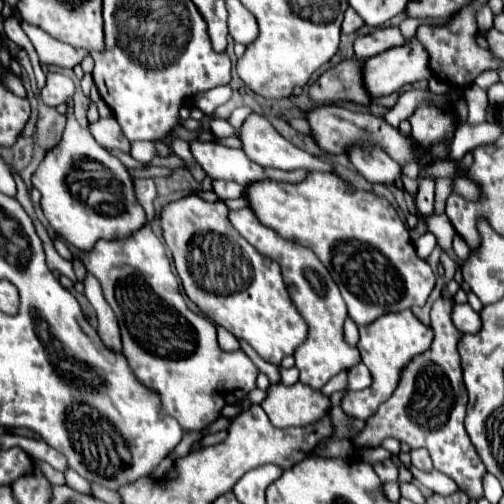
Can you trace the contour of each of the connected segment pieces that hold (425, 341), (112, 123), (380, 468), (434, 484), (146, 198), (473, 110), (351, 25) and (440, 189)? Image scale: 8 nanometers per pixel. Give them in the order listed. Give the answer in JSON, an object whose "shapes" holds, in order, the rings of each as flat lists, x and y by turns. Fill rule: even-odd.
{"shapes":[[[402,310,396,314,384,314,370,326,360,328,360,342,358,350,362,356,362,362,368,366,372,374,372,386,360,390,360,392,348,392,342,400,344,412,348,412,354,418,366,420,376,412,378,407,384,403,398,384,400,370,412,360,412,356,426,352,432,342,432,328,424,326,412,310]],[[100,118,96,122,92,122,90,126,90,134,94,136,94,140,110,150,122,150,126,154,130,154,130,142,126,140,126,136,122,134,120,126,116,124,116,118]],[[392,460,378,462,378,464,374,466,374,470,376,470,376,474,378,474,378,478,380,478,382,482,396,482,396,480,398,480,398,468,394,466]],[[407,466,407,468,411,471,413,479,419,481,433,493,449,496,459,490,451,478,437,470,422,472,413,466]],[[134,178,134,190,146,212,147,222,150,222,156,217,153,201,157,196,157,188,153,178]],[[471,84,464,90,464,98,468,100,468,124,476,126,486,120,486,106,489,105,486,91,480,86]],[[348,8,346,16,344,16,344,22,342,22,342,34,346,34,346,36,354,34,362,26,364,26,364,20,352,8]],[[436,178,434,214,445,212,446,200,452,192,453,178]]]}

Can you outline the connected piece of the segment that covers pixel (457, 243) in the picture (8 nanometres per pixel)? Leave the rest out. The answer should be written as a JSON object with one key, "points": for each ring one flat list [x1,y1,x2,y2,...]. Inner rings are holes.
{"points":[[455,234,453,238,452,247,457,257,459,257,461,260,466,260,470,254,470,248,458,234]]}

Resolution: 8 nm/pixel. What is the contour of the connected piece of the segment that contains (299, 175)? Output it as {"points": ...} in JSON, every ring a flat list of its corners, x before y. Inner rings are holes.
{"points":[[190,142,190,150,196,162,204,168,210,178,222,178,232,182,252,182,252,180,282,180,282,182,298,182,306,178,306,170,272,170,262,168,256,162,248,160,240,148,228,148,214,142]]}

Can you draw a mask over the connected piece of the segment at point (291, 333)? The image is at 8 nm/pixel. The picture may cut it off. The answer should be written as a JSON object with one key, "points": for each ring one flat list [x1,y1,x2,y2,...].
{"points":[[196,194,166,202,160,210,166,246,172,250,186,296,200,312,238,340,246,340,266,362,278,366,306,338,306,322,288,296,280,266,248,244,232,228,226,214,228,208,220,200,206,202]]}

